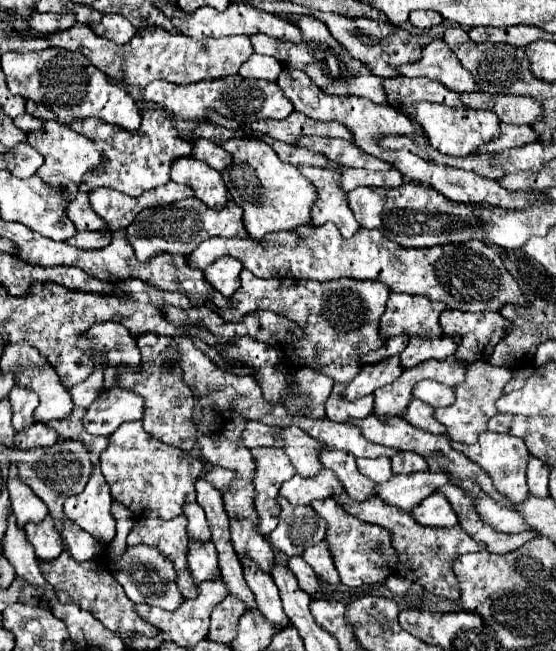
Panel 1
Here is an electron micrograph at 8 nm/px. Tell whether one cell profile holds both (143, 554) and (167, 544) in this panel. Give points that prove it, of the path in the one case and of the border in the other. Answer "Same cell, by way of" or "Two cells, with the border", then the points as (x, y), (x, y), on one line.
Two cells, with the border (128, 546), (150, 545), (152, 548), (159, 549), (164, 556), (167, 556), (168, 560), (175, 564), (176, 584), (186, 600)

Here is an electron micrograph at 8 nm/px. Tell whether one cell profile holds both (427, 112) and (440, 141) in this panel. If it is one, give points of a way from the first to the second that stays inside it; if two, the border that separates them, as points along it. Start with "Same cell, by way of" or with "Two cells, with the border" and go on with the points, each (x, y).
Same cell, by way of (435, 127)

